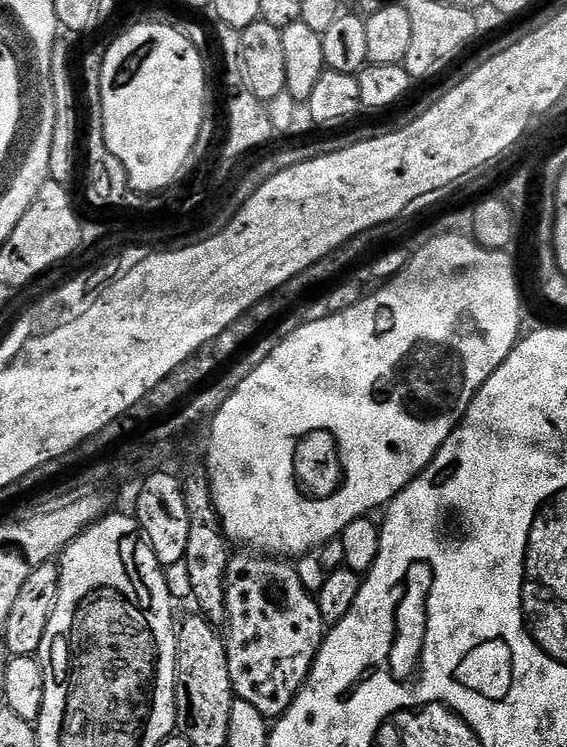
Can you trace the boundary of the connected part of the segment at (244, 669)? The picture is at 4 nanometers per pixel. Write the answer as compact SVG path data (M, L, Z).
M240 550L228 562L228 570L224 574L226 584L226 647L228 665L230 666L230 682L235 699L250 702L258 714L269 718L278 718L294 702L300 693L300 687L324 645L326 625L318 610L315 595L302 586L298 578L295 563L284 558L273 558L257 554L251 550Z

